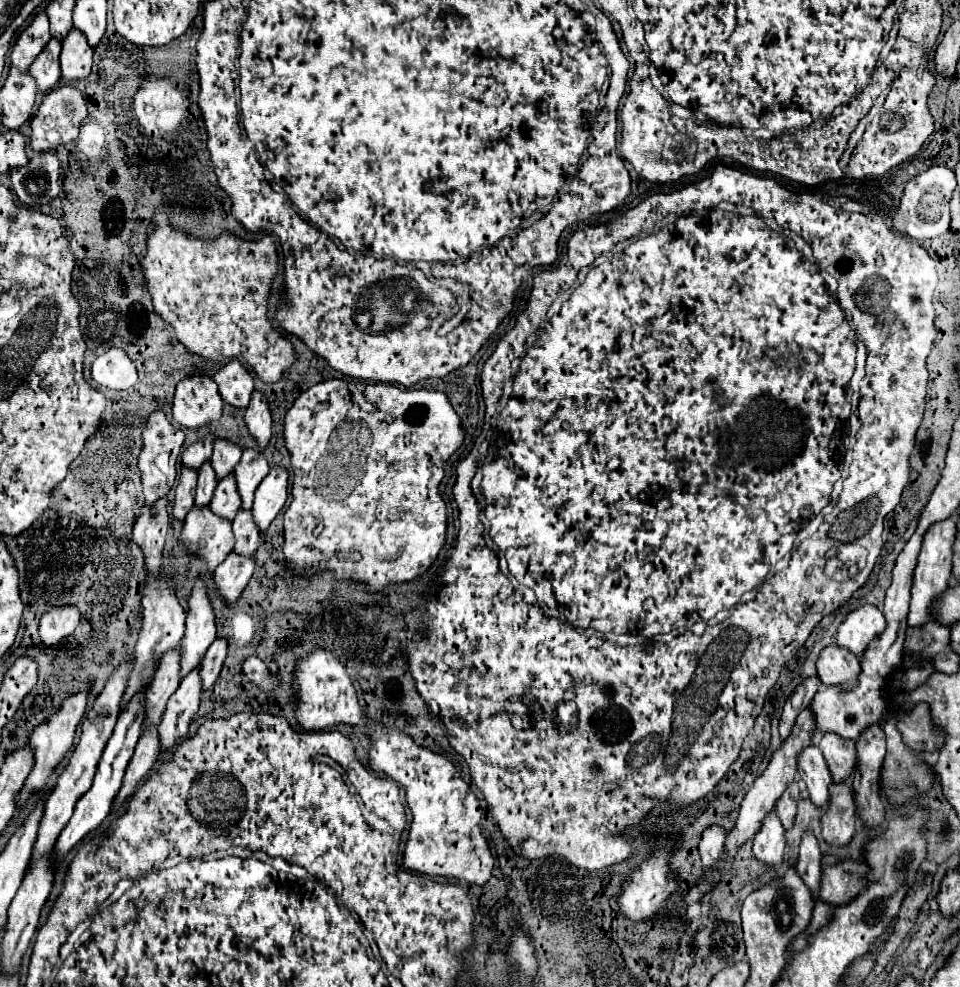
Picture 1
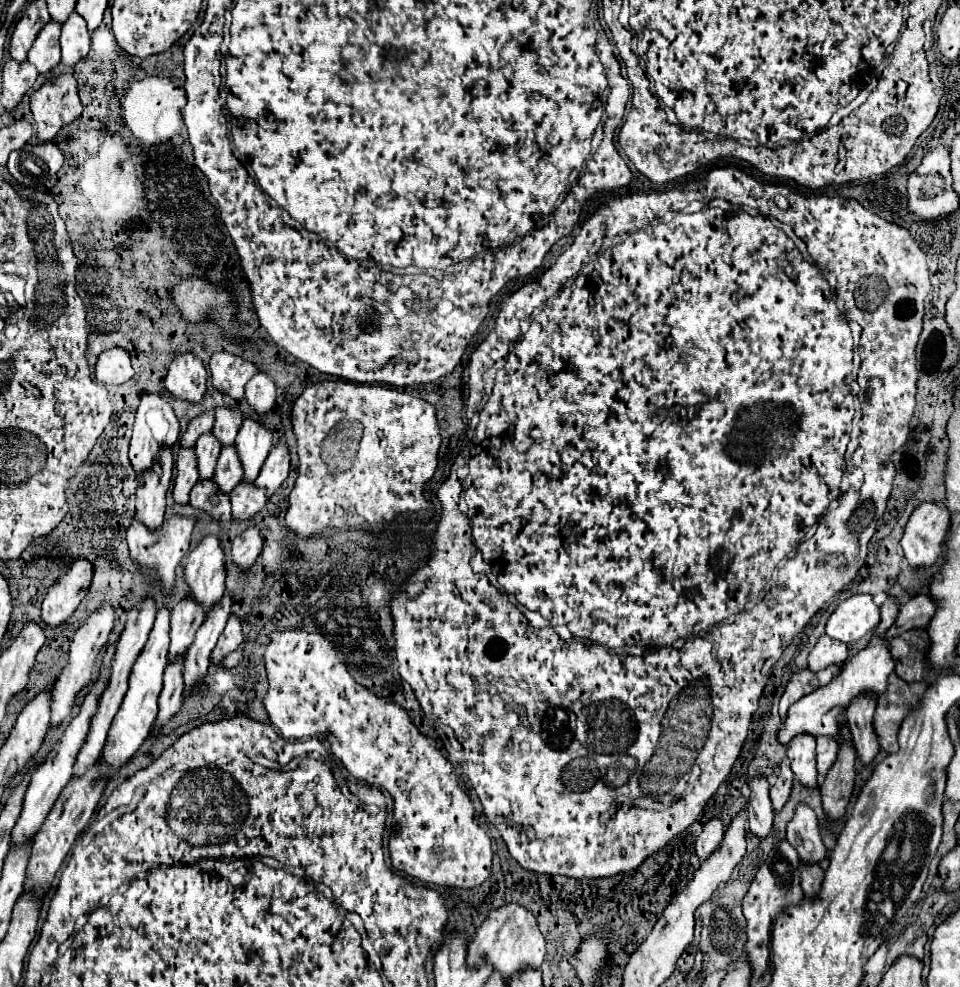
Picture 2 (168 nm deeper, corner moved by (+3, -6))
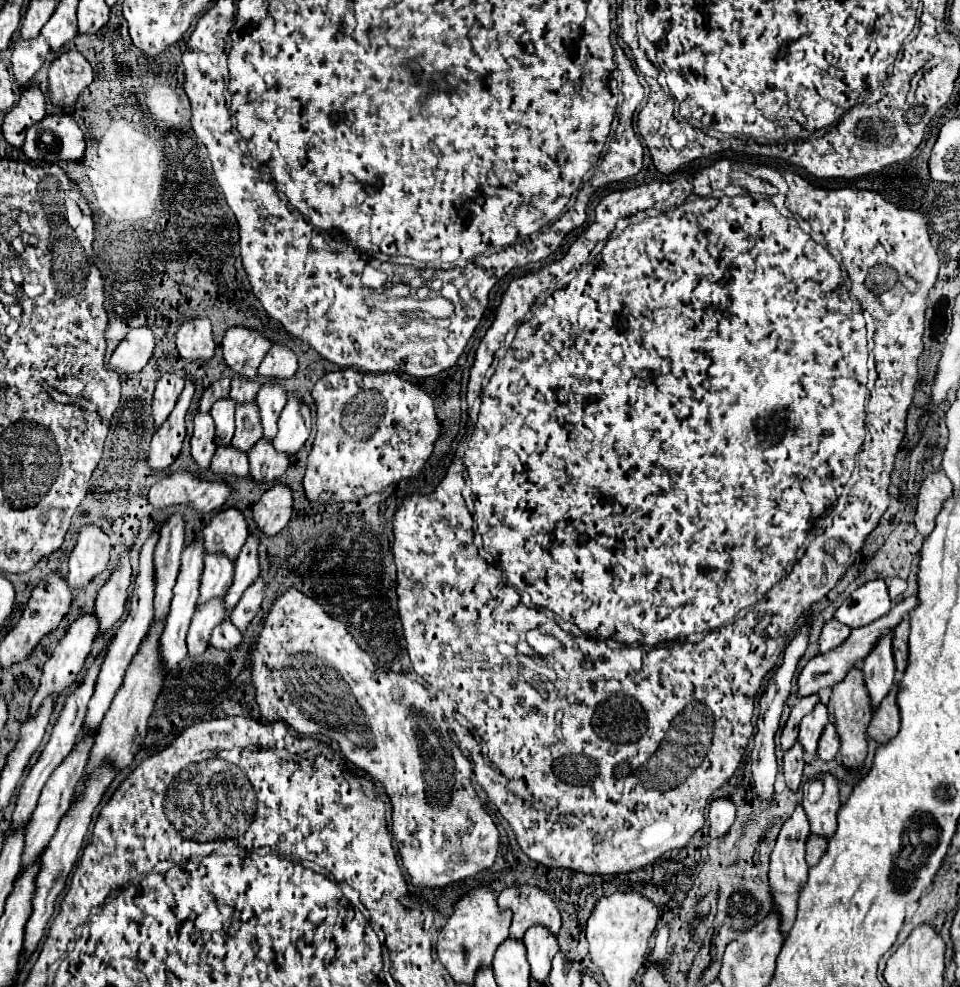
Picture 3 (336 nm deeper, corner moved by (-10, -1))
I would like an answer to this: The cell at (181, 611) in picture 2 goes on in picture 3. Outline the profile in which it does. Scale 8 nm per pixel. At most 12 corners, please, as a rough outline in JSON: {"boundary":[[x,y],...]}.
{"boundary":[[204,555],[198,603],[222,599],[234,565],[220,555]]}

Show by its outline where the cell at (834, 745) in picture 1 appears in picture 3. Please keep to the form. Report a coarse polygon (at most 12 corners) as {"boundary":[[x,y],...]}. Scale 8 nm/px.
{"boundary":[[832,723],[826,725],[818,743],[818,757],[832,761],[838,757],[840,739]]}

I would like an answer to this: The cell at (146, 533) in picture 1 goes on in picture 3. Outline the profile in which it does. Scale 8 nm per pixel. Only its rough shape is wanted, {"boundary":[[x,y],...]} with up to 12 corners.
{"boundary":[[186,379],[178,409],[154,433],[146,451],[152,471],[178,459],[194,383]]}

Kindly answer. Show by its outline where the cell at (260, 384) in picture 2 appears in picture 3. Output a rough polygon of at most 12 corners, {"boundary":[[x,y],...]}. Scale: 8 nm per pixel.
{"boundary":[[274,343],[258,367],[270,381],[292,379],[298,369],[296,355]]}

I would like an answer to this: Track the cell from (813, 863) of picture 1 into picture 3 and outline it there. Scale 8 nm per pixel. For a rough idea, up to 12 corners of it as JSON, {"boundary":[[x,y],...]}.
{"boundary":[[824,775],[818,801],[808,801],[804,785],[804,813],[810,833],[830,839],[840,809],[838,781]]}

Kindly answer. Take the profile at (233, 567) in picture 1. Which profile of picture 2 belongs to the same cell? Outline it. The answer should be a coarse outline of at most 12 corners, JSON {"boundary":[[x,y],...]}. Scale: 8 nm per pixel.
{"boundary":[[259,528],[233,540],[229,560],[247,570],[263,550]]}

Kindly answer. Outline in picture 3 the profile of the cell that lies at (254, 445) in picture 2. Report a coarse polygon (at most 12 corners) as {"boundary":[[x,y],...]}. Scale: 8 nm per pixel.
{"boundary":[[278,383],[258,391],[260,423],[266,439],[278,433],[286,391]]}

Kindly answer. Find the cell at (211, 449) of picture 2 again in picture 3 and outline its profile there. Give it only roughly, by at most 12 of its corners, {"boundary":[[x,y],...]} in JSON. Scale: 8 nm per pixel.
{"boundary":[[222,399],[210,411],[216,447],[234,435],[234,401]]}

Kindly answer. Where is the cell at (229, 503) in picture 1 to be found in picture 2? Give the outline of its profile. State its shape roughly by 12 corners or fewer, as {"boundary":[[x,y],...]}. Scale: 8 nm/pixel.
{"boundary":[[235,444],[221,448],[215,482],[231,492],[241,480]]}

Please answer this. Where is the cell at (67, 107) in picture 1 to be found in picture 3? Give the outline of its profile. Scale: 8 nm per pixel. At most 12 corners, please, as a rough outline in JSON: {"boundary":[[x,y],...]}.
{"boundary":[[62,51],[48,69],[56,111],[72,111],[92,77],[78,51]]}

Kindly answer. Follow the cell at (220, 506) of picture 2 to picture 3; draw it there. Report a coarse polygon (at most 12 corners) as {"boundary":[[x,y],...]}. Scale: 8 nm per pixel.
{"boundary":[[232,447],[216,449],[210,471],[248,477],[248,457]]}

